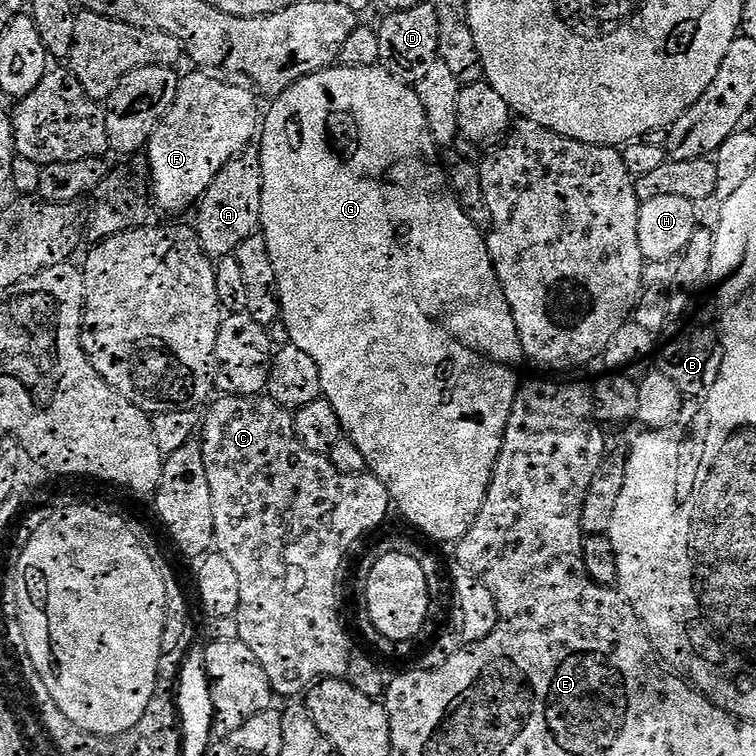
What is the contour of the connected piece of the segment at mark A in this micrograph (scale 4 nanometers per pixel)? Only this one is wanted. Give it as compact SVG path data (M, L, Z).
M245 150L235 156L217 174L203 200L199 201L200 213L196 216L196 236L204 247L201 248L203 255L209 258L231 257L236 247L246 242L246 238L257 235L262 210L262 194L260 193L262 178L259 174L262 156L259 151L252 151Z

